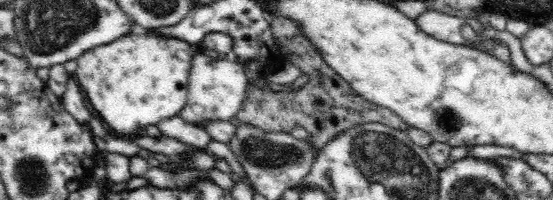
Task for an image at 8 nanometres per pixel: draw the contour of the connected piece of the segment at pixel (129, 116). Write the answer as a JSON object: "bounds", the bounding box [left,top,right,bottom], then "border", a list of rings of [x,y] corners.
{"bounds":[72,33,194,137],"border":[[[130,33],[85,51],[72,74],[100,119],[121,136],[136,137],[148,125],[179,115],[187,105],[187,85],[194,49],[190,43],[160,33]]]}

